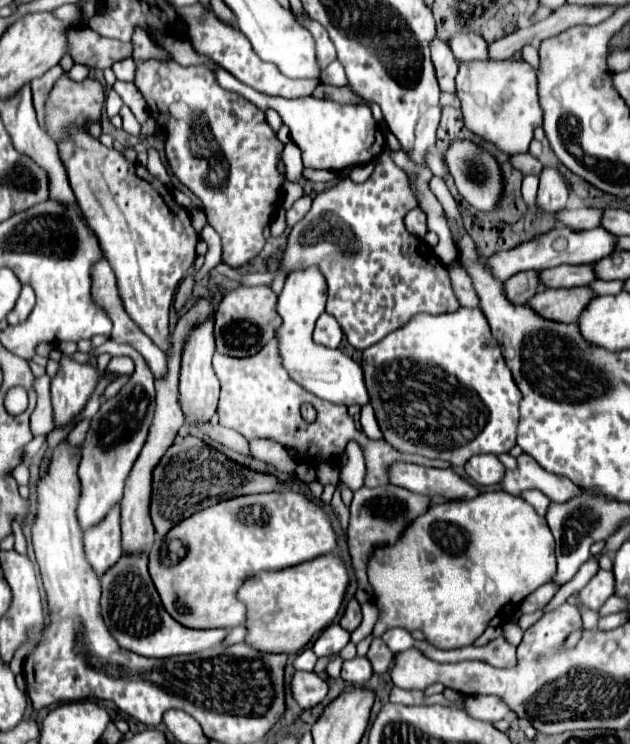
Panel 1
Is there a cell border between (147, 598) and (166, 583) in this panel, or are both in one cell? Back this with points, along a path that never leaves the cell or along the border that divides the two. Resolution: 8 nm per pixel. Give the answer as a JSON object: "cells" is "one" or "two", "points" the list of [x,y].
{"cells":"two","points":[[147,555],[151,579],[157,588],[163,607],[165,607],[167,613],[175,621],[191,629],[225,629]]}

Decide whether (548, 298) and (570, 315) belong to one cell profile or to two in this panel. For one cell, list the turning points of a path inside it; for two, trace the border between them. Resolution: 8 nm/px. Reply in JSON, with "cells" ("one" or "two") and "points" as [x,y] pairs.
{"cells":"one","points":[[557,310]]}

